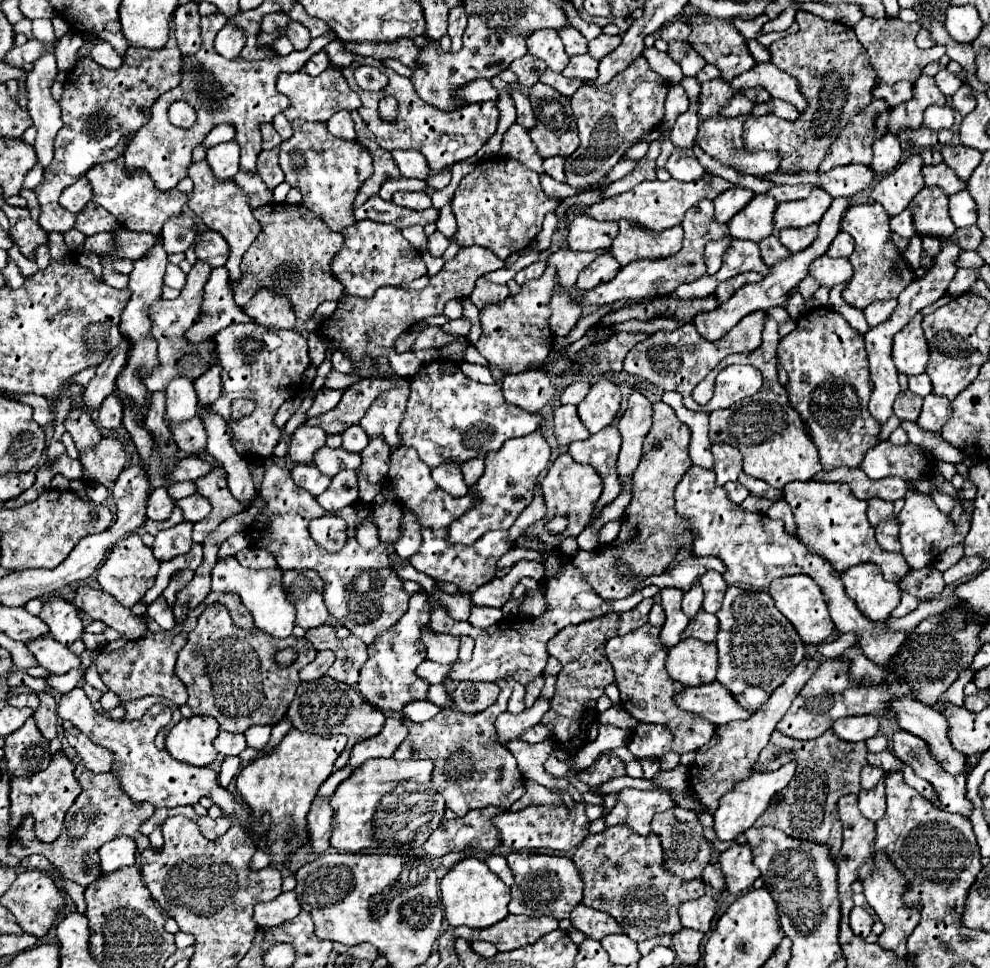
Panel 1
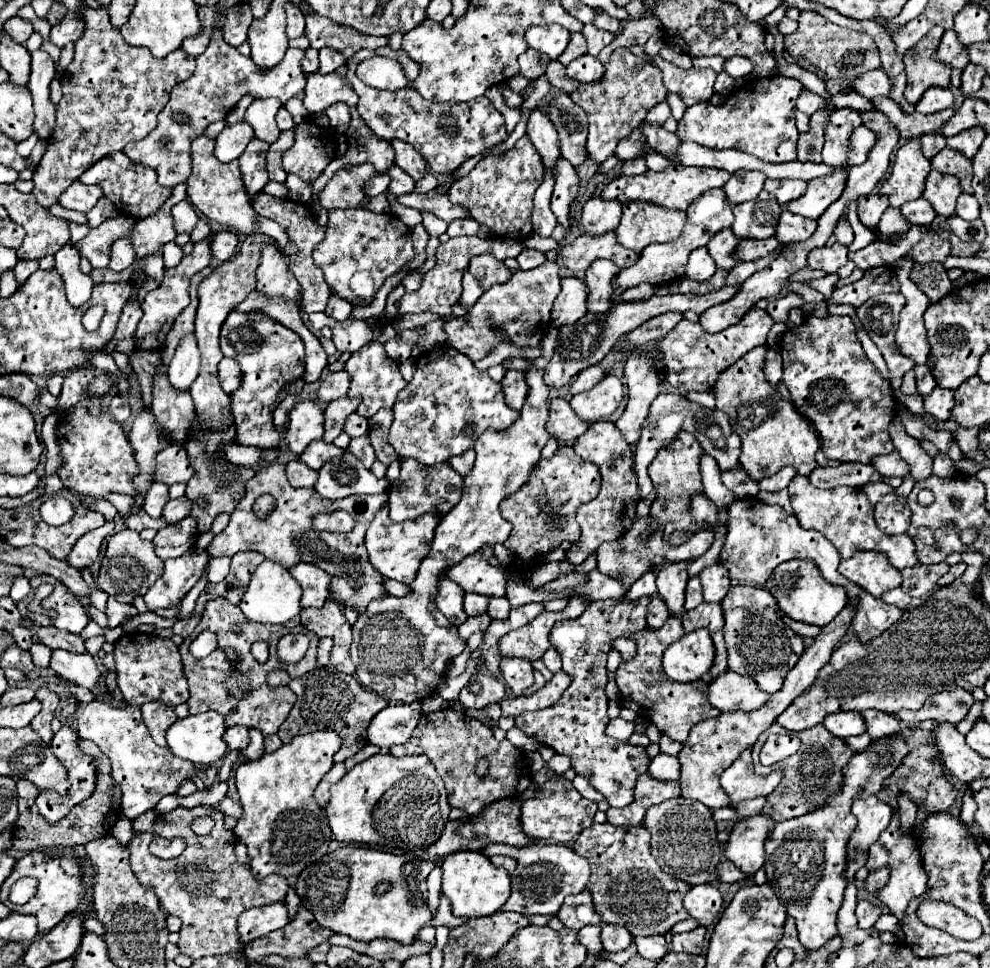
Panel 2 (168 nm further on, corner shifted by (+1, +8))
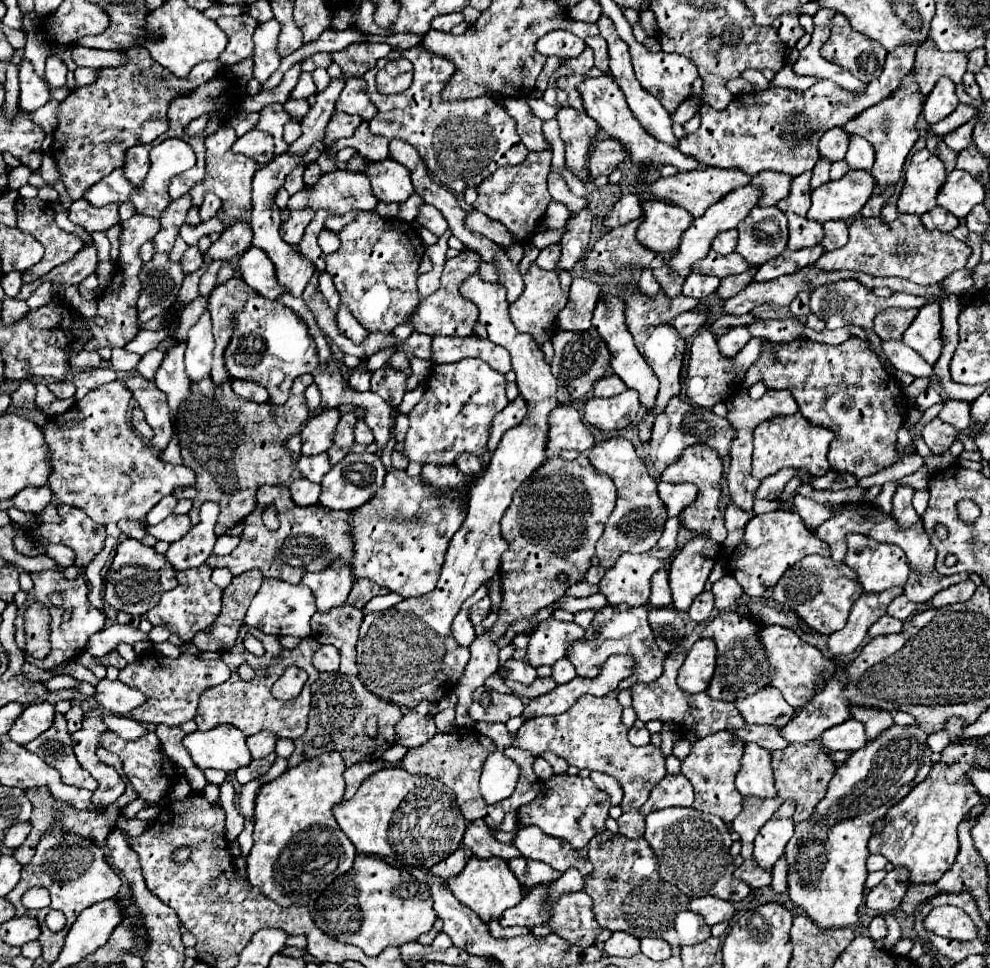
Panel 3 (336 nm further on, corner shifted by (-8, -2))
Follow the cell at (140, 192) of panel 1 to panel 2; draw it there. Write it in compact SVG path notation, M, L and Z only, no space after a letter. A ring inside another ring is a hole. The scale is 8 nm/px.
M121 151L107 155L97 163L97 167L89 167L89 171L85 171L85 175L81 175L79 181L87 185L91 183L99 185L103 189L103 195L109 197L109 201L113 201L119 211L125 211L127 217L135 217L135 219L145 219L157 213L171 195L169 187L161 187L157 183L157 173L153 169L131 163Z

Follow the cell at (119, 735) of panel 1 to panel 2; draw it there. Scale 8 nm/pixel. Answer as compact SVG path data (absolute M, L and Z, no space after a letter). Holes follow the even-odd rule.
M89 701L79 703L75 711L77 733L81 739L91 739L99 745L99 749L111 761L111 775L119 783L123 791L123 815L133 821L141 813L155 809L159 799L169 793L177 793L177 789L195 777L201 777L199 767L189 761L175 757L167 747L159 747L153 743L145 721L141 717L141 709L137 705L113 707L109 701Z

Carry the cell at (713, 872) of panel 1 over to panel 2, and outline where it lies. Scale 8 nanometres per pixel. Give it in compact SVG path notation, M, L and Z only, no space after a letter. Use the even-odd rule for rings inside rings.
M731 861L719 863L717 865L717 875L719 875L719 881L723 881L723 883L735 883L735 881L745 879L745 875Z

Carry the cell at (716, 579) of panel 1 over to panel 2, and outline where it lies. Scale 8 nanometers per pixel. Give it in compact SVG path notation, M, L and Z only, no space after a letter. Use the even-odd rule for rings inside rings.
M721 563L705 567L699 573L699 579L703 583L703 595L707 603L719 603L725 597L729 589L729 573Z

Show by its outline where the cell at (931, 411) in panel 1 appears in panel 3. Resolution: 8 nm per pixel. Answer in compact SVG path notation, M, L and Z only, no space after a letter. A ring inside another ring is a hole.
M948 399L948 401L944 403L944 409L940 411L938 417L940 417L944 423L950 423L954 429L962 431L962 429L966 429L968 423L970 423L970 403Z

